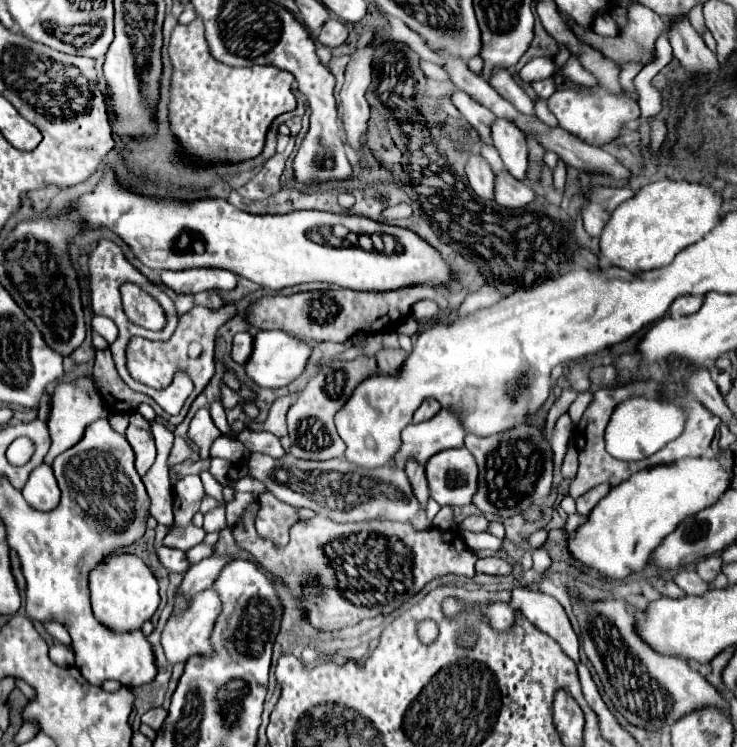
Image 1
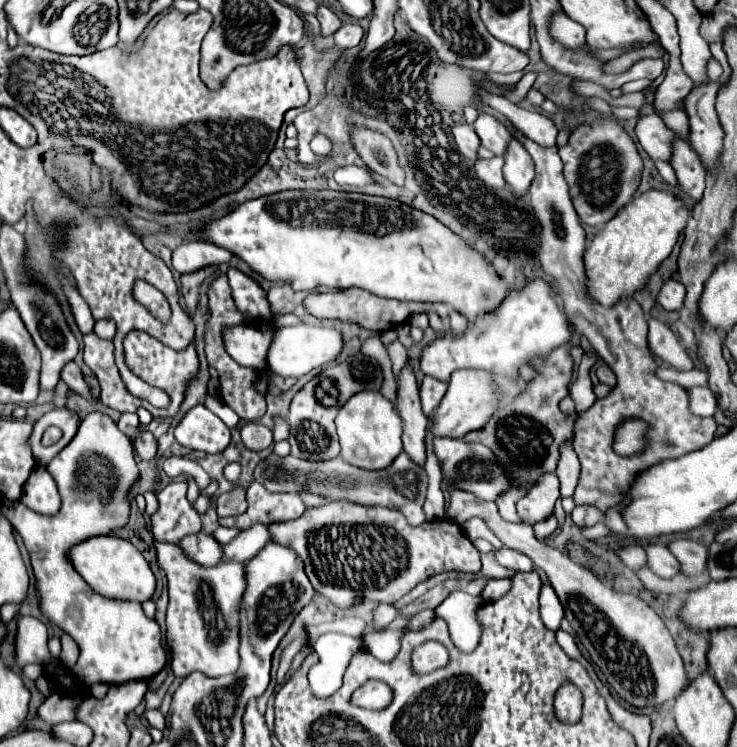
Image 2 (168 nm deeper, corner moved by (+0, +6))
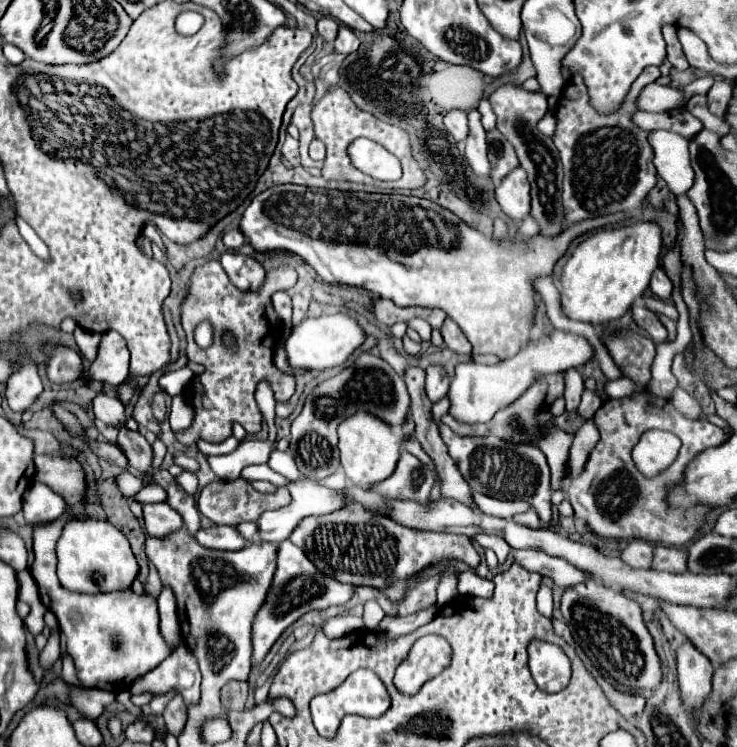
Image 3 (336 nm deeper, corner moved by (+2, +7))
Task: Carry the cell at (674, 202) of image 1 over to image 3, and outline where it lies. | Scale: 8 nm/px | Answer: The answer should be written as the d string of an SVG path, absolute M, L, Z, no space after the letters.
M654 223L598 229L574 249L562 269L558 289L562 313L572 321L590 323L594 327L620 319L632 301L642 297L648 287L650 275L660 263L660 247L662 229Z

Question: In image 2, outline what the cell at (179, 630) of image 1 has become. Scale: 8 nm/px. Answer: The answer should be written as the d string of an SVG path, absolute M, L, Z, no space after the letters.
M158 544L158 566L166 572L170 602L166 610L166 640L172 652L172 672L180 678L194 670L206 676L232 674L238 668L238 606L244 586L244 564L242 562L222 562L212 568L202 568L188 560L176 544Z

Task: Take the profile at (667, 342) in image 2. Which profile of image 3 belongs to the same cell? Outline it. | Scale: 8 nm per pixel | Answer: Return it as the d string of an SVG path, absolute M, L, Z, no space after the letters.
M636 299L632 303L632 319L634 319L634 323L638 327L642 327L646 333L650 333L656 343L664 343L666 341L666 329L664 329L664 325L658 321L656 313L650 311L644 305L642 299Z

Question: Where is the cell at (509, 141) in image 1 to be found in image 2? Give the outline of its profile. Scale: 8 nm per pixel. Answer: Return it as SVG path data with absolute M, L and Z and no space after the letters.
M512 138L506 148L504 178L516 196L524 196L534 178L534 162L518 138Z

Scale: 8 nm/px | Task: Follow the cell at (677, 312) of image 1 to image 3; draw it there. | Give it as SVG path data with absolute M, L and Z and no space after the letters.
M658 267L658 269L652 273L650 289L652 289L652 293L654 293L656 297L660 297L660 299L664 299L664 301L670 299L670 295L672 295L672 281L668 279L668 275L664 273L662 267Z

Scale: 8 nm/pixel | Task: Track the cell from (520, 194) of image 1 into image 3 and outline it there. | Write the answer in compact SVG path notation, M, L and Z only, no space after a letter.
M468 109L468 139L466 139L466 157L472 171L478 177L488 177L488 159L486 159L486 131L480 123L478 109Z

